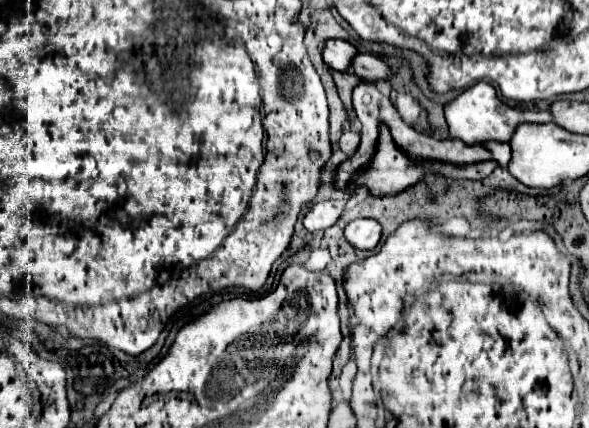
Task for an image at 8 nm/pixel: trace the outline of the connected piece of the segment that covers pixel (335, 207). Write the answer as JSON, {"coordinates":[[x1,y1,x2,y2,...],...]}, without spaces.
{"coordinates":[[329,200,329,202,317,202,311,206,311,210,303,218,303,226,309,232,319,232,335,224,335,220,341,216,343,206,339,206,339,200]]}

